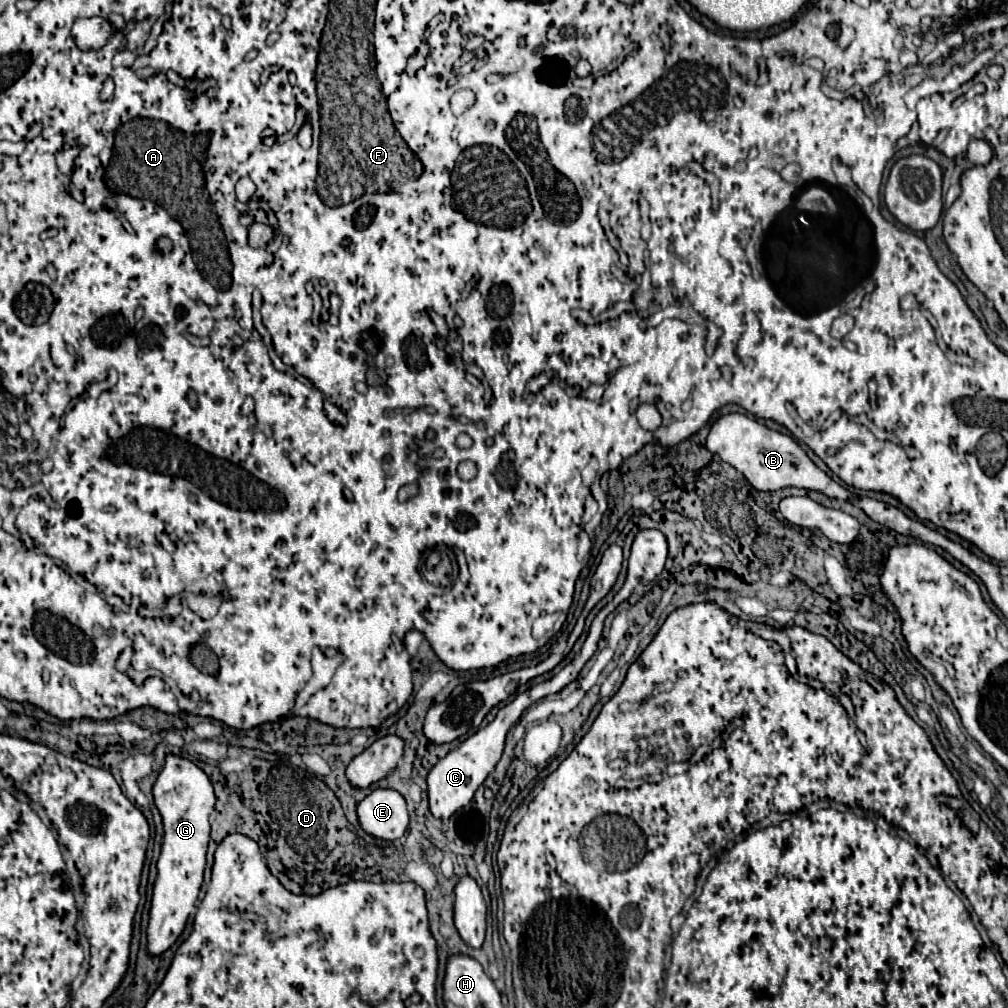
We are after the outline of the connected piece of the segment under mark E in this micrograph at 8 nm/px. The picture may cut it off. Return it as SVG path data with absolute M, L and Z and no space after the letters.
M377 788L357 806L361 828L381 840L397 840L407 832L409 814L405 798L395 790Z

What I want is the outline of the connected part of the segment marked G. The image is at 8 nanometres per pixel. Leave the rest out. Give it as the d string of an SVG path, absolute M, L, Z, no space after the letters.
M167 756L165 766L153 786L155 806L159 808L165 824L165 838L157 862L157 880L153 888L153 902L149 912L147 948L151 954L165 952L183 932L185 922L195 908L205 870L205 856L209 844L209 816L215 806L213 786L207 774L191 760Z

